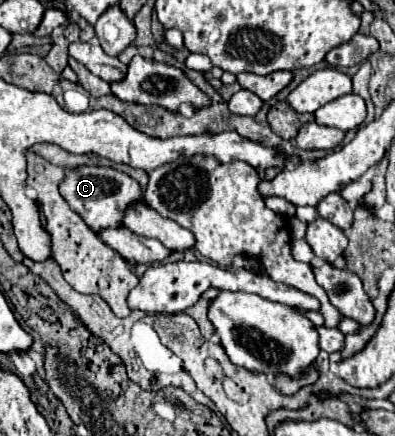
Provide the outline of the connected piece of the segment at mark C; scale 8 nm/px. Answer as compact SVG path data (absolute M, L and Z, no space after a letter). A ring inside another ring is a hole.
M83 165L71 169L61 185L59 191L63 199L69 203L69 207L81 215L81 219L93 229L105 229L105 227L119 227L123 219L123 209L127 207L127 201L141 201L141 189L135 179L129 175L113 169L113 167L97 167L97 165Z

